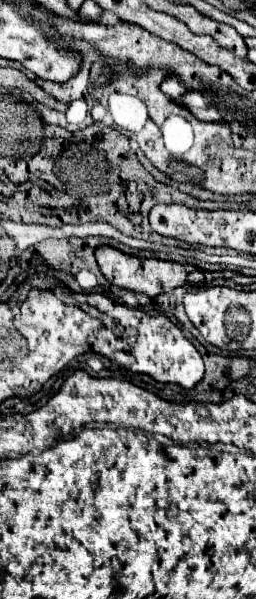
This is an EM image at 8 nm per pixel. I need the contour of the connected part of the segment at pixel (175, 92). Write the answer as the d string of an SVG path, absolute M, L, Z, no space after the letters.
M165 79L163 83L161 83L161 91L165 93L165 95L169 95L171 99L179 99L187 89L185 89L185 85L181 85L177 79Z

